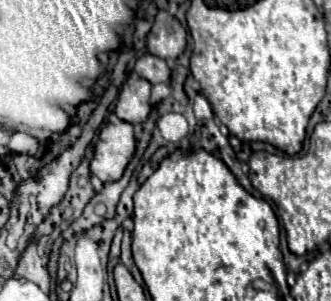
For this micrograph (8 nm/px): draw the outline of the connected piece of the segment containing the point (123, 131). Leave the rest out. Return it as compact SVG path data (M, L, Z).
M126 121L112 125L108 123L98 137L94 159L90 163L92 175L96 175L102 183L118 181L124 175L126 165L130 163L136 151L134 127Z

